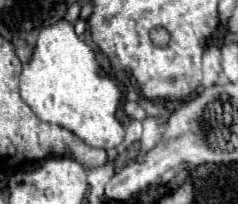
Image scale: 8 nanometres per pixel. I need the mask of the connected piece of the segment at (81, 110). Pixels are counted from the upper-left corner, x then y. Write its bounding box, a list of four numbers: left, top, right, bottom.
[21,20,125,150]

